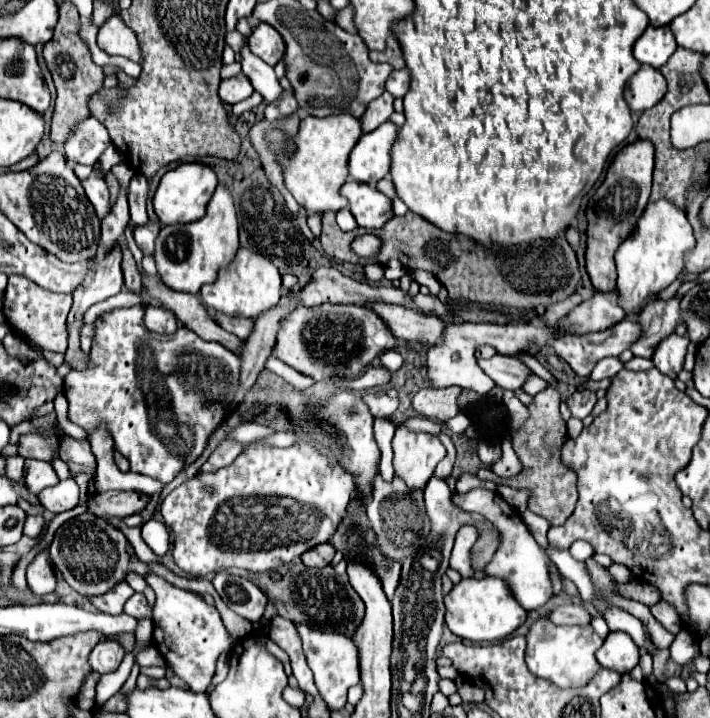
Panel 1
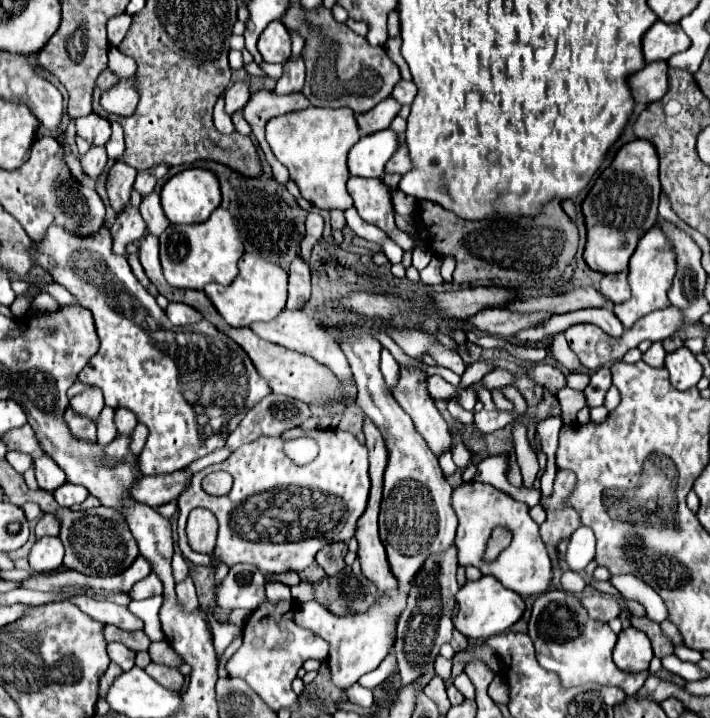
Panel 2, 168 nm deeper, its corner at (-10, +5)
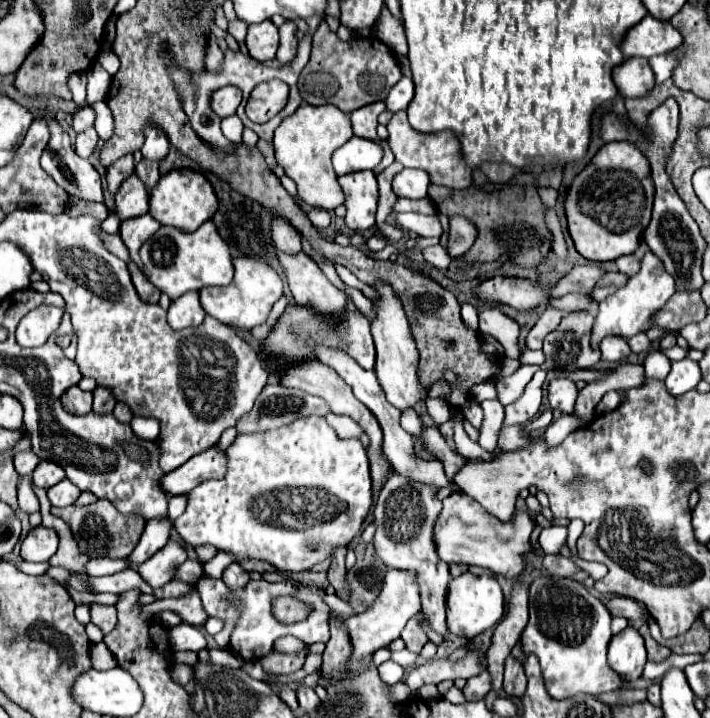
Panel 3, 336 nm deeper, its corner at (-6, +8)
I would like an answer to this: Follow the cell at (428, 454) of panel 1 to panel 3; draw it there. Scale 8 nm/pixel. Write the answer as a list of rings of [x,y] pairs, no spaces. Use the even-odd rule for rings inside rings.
[[[376,284],[374,286],[380,294],[380,300],[374,302],[378,318],[372,322],[372,336],[374,336],[374,344],[376,344],[376,376],[378,382],[386,394],[386,400],[398,408],[400,412],[414,408],[416,404],[420,404],[426,398],[426,388],[420,384],[418,378],[418,370],[416,370],[416,362],[418,362],[418,350],[416,350],[416,340],[412,338],[410,326],[408,326],[408,318],[402,310],[400,300],[394,296],[390,286],[382,286]]]

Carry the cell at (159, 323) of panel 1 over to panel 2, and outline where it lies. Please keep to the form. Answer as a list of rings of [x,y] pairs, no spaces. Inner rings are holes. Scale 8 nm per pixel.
[[[170,303],[166,309],[166,315],[174,325],[194,325],[202,319],[198,309],[190,307],[186,303]]]

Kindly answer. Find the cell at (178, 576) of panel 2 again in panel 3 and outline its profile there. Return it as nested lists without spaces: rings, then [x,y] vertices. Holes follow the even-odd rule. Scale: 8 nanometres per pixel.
[[[186,560],[182,562],[176,570],[174,570],[174,576],[172,580],[180,580],[180,582],[188,582],[188,584],[196,584],[202,576],[202,564],[198,560]]]

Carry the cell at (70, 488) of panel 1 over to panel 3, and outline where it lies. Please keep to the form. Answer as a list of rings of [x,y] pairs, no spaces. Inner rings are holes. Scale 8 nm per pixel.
[[[64,478],[62,482],[48,488],[48,498],[50,498],[52,506],[70,506],[76,502],[78,496],[80,496],[80,488],[74,486],[68,478]]]

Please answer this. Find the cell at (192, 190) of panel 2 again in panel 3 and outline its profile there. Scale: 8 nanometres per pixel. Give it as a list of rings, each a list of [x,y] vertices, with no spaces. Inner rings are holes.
[[[178,168],[164,174],[150,194],[150,216],[160,224],[176,226],[184,232],[194,232],[202,222],[210,220],[216,212],[216,206],[218,198],[210,180],[202,172],[192,168]]]

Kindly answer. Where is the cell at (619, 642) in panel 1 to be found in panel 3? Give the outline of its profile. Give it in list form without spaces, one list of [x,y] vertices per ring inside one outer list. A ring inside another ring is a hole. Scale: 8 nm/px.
[[[624,628],[612,636],[608,646],[608,664],[622,680],[638,680],[646,666],[644,640],[634,628]]]

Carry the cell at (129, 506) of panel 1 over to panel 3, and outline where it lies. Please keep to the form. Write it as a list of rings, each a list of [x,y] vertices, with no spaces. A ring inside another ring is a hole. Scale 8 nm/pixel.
[[[212,446],[212,450],[196,454],[196,458],[180,466],[180,470],[162,476],[160,486],[168,496],[178,496],[188,494],[192,488],[196,488],[200,482],[208,478],[224,478],[224,474],[226,474],[226,454]]]

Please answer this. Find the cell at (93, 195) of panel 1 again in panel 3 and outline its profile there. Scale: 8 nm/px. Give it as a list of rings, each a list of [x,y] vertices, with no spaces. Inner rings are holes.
[[[88,128],[86,132],[78,134],[76,136],[76,154],[82,156],[82,158],[90,158],[96,150],[96,144],[98,144],[98,134],[94,128]]]

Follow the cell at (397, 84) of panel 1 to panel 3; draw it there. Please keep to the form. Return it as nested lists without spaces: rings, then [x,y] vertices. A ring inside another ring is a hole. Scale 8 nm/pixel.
[[[402,76],[400,82],[396,82],[386,98],[386,108],[390,112],[398,112],[398,110],[404,110],[408,108],[410,100],[414,96],[414,84],[412,84],[412,78],[406,78]]]

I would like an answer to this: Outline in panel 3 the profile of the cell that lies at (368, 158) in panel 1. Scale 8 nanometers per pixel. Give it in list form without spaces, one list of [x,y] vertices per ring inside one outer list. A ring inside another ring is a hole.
[[[352,136],[332,156],[332,164],[338,176],[360,170],[372,170],[374,166],[380,164],[380,160],[382,160],[382,146],[360,136]]]

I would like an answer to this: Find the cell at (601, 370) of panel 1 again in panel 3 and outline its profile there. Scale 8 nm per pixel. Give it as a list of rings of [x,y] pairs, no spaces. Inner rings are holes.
[[[636,334],[636,336],[632,336],[632,338],[628,340],[628,344],[630,344],[630,348],[632,348],[634,354],[644,354],[644,352],[650,350],[650,340],[646,338],[646,334]]]

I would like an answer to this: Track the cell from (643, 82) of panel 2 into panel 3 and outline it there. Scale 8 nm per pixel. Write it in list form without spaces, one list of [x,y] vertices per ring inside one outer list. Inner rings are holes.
[[[628,58],[612,72],[614,84],[624,98],[642,98],[656,86],[652,68],[646,58]]]

